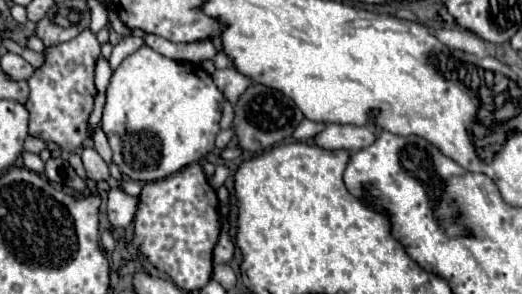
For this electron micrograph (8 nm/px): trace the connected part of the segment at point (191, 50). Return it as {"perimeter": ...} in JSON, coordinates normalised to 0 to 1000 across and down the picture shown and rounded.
{"perimeter":[[[285,116],[278,129],[278,156],[285,156],[289,170],[328,197],[328,204],[362,204],[362,211],[389,211],[397,197],[408,197],[416,184],[412,156],[404,136],[389,136],[389,143],[370,143],[370,150],[331,150],[316,129],[293,122]]]}

